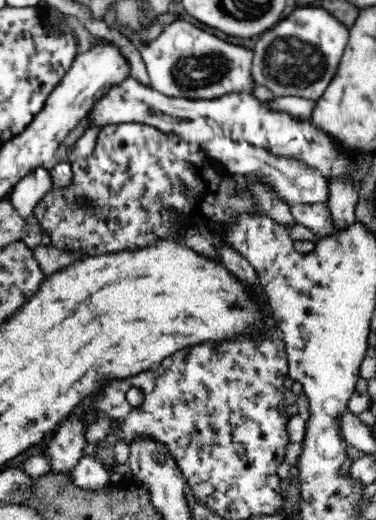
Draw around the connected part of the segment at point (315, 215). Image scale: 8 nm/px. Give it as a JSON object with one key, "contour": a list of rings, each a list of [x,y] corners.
{"contour":[[[296,204],[291,206],[291,212],[295,221],[304,225],[311,236],[325,237],[334,231],[334,220],[327,204]]]}

